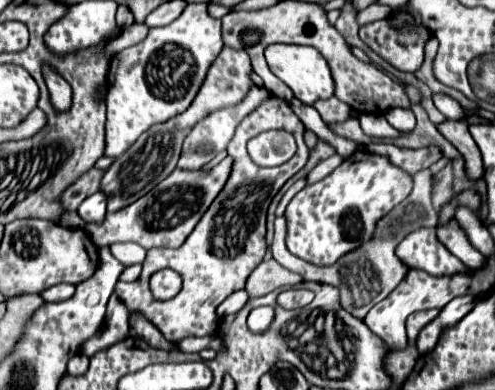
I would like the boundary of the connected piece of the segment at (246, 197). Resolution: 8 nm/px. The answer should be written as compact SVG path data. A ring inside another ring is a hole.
M275 95L265 99L253 113L249 113L239 123L233 139L227 145L227 151L233 157L231 175L225 187L221 189L221 193L215 197L211 207L205 211L205 215L193 229L193 233L187 237L187 241L179 249L165 249L165 247L149 249L143 261L141 277L133 283L119 281L117 285L119 289L115 289L117 291L115 295L125 303L129 315L133 313L143 315L149 323L153 323L163 333L167 341L179 341L185 337L205 337L215 333L217 329L215 309L233 291L243 289L247 277L263 261L267 249L265 217L273 195L277 195L279 189L285 185L285 181L291 179L299 169L303 169L309 159L309 149L303 141L303 133L305 127L301 119L293 113L291 105ZM269 129L289 131L297 141L297 153L279 167L259 167L249 159L249 155L245 155L247 141ZM161 269L173 269L183 279L183 289L169 301L157 301L149 289L151 275Z

